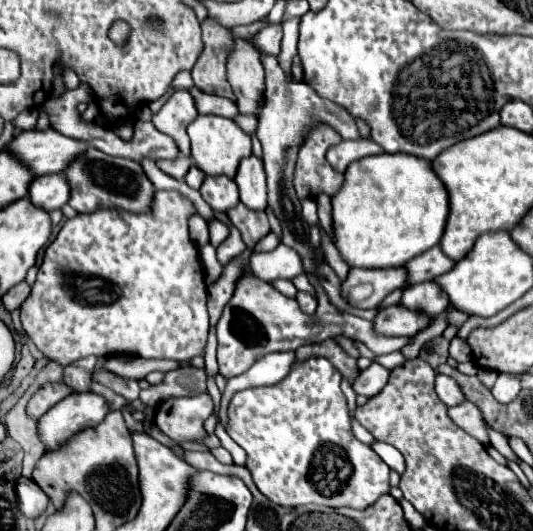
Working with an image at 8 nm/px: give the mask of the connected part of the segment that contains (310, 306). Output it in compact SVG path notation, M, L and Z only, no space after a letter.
M298 292L296 294L296 302L298 302L298 306L300 306L302 312L306 312L306 314L314 314L316 312L316 298L312 294Z

